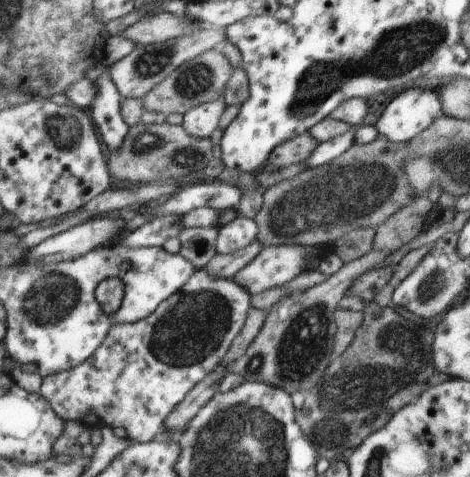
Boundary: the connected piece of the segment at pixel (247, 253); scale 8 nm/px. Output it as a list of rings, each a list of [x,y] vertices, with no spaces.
[[[254,239],[242,249],[229,254],[214,254],[214,257],[206,263],[204,268],[210,276],[217,278],[232,278],[248,262],[252,262],[262,249],[261,243]]]

